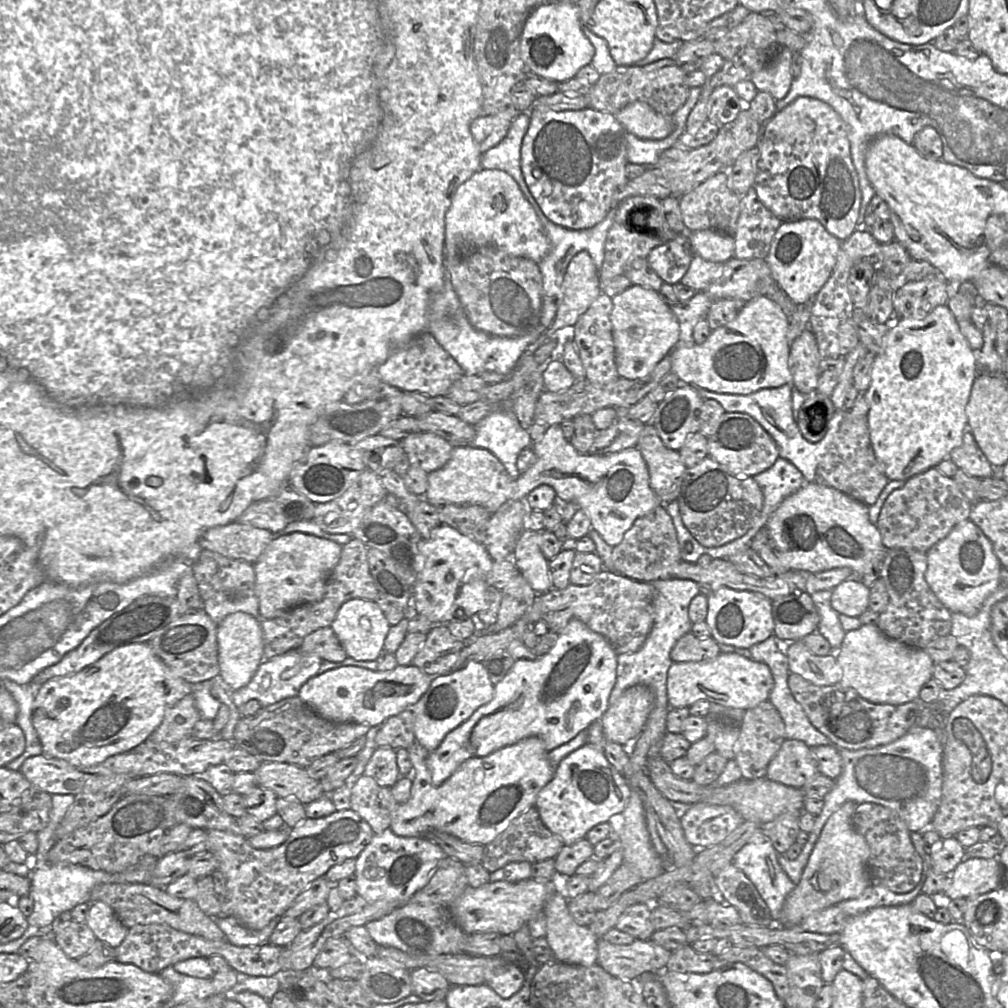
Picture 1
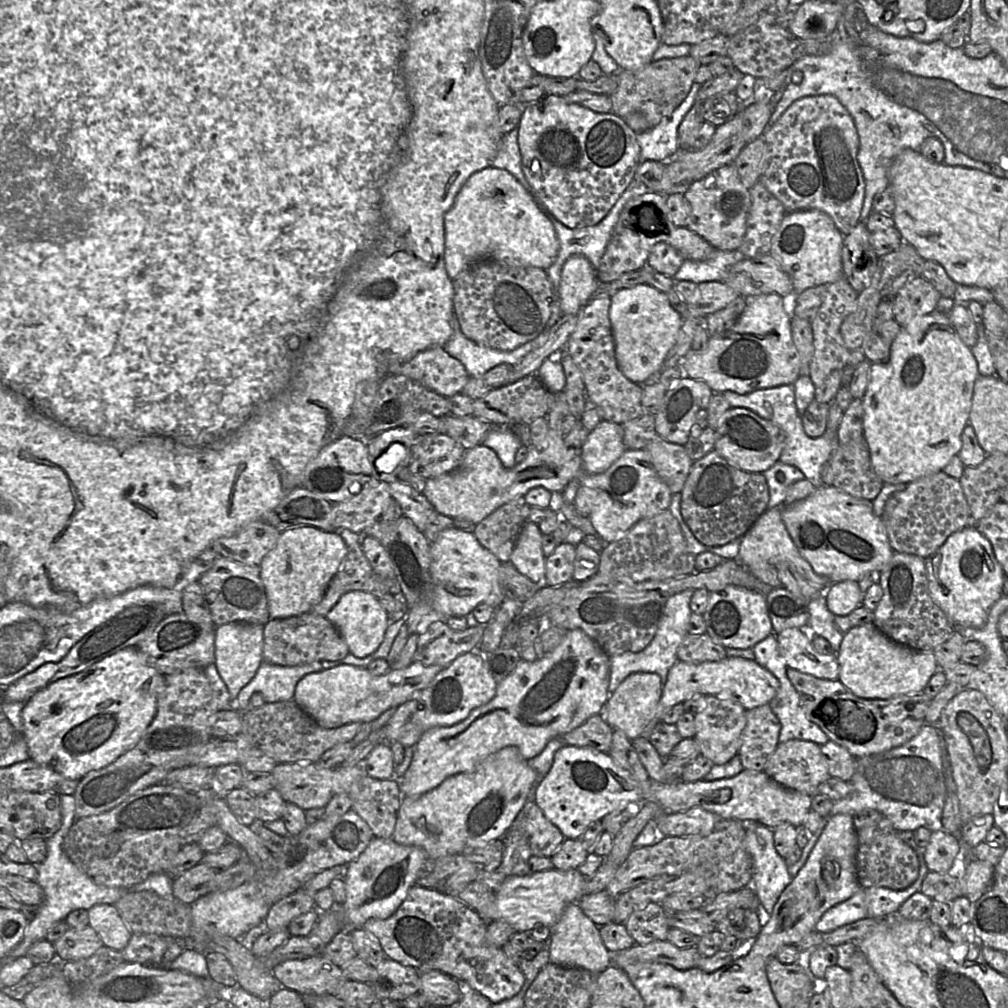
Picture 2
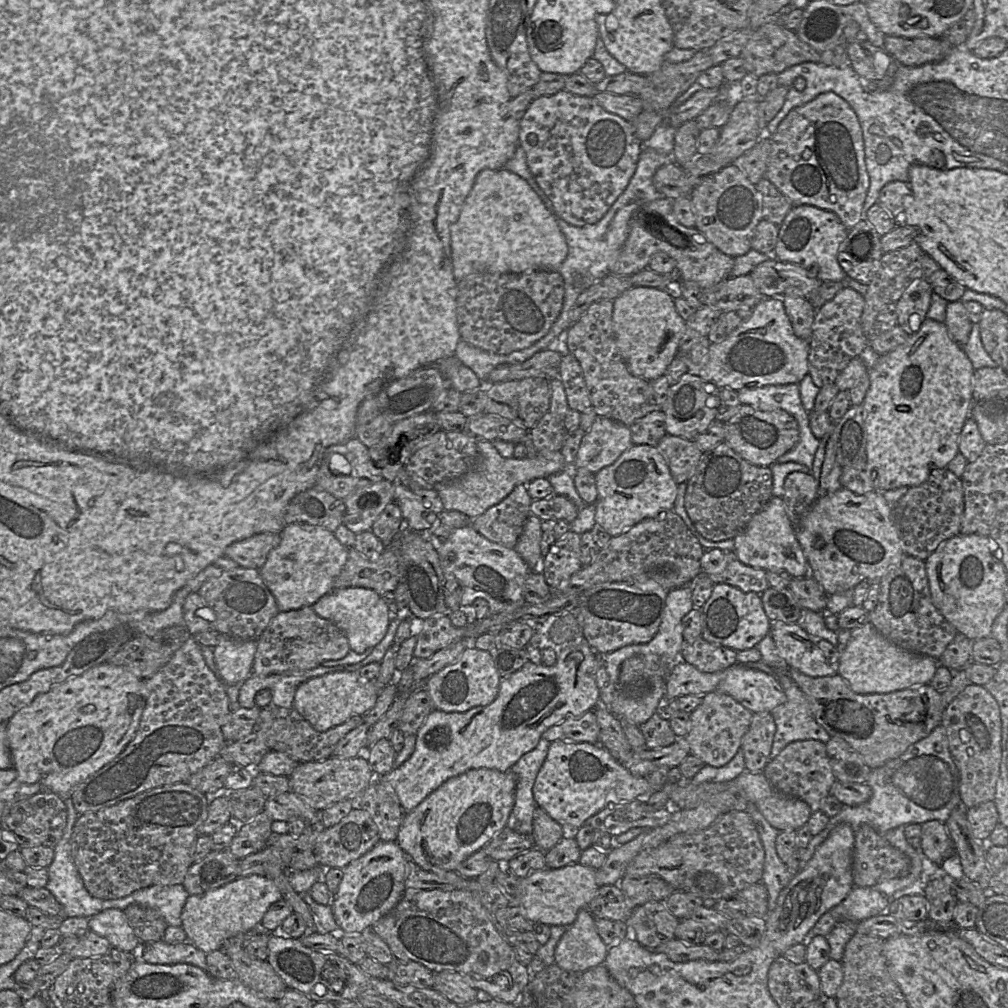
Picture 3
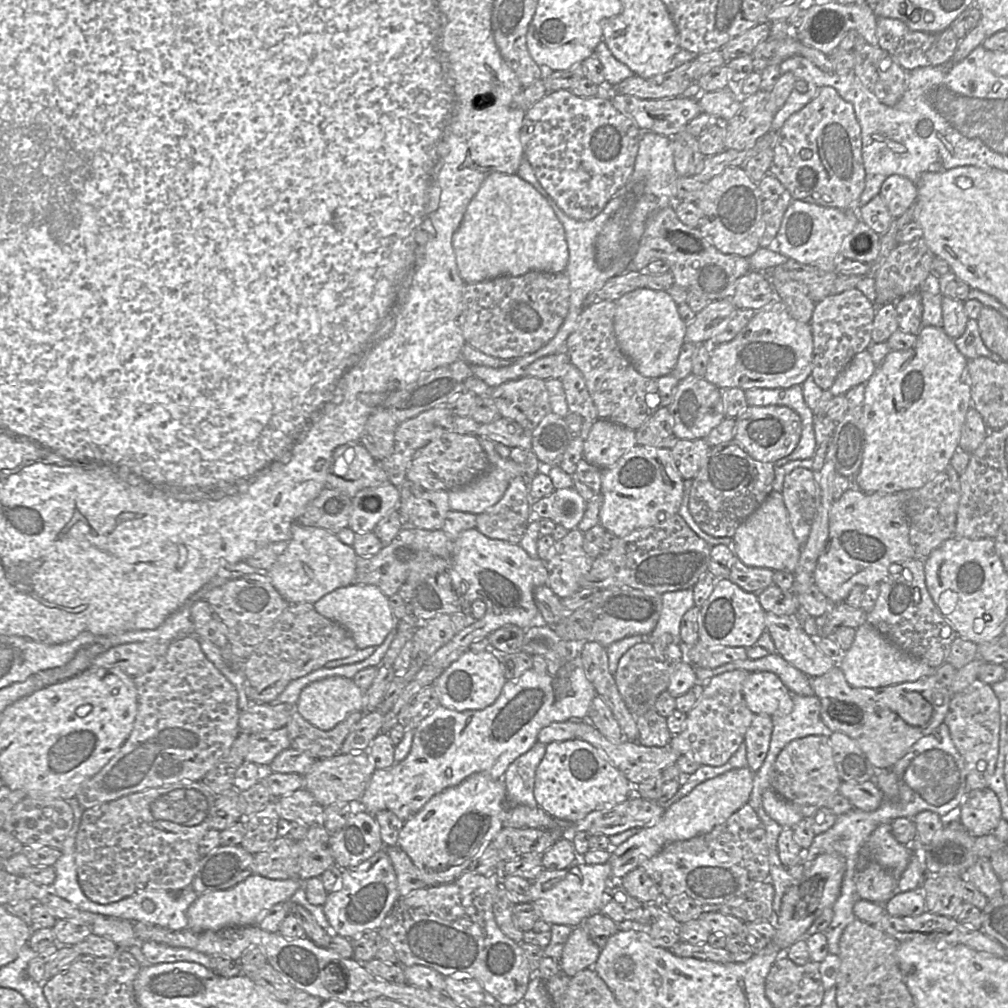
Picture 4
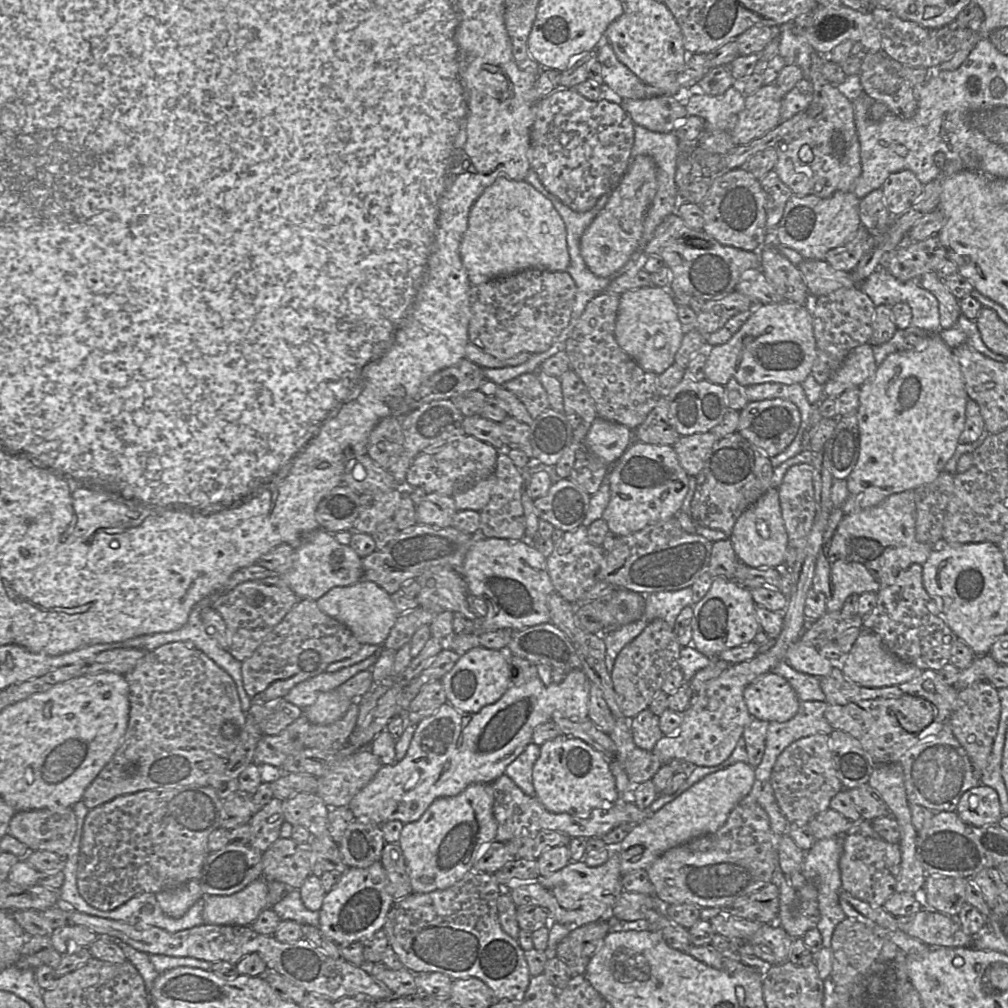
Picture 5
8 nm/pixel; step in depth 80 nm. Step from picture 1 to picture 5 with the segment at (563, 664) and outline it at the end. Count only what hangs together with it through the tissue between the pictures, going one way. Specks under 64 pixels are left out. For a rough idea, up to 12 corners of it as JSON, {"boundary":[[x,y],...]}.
{"boundary":[[590,681],[510,686],[476,713],[442,704],[349,802],[418,820],[491,784],[554,712],[587,720]]}

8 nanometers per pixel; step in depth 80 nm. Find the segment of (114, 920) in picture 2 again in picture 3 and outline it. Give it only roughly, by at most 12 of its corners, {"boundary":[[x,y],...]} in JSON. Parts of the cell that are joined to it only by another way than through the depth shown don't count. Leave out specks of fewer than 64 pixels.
{"boundary":[[120,909],[89,917],[90,931],[113,948],[133,952],[141,944]]}

